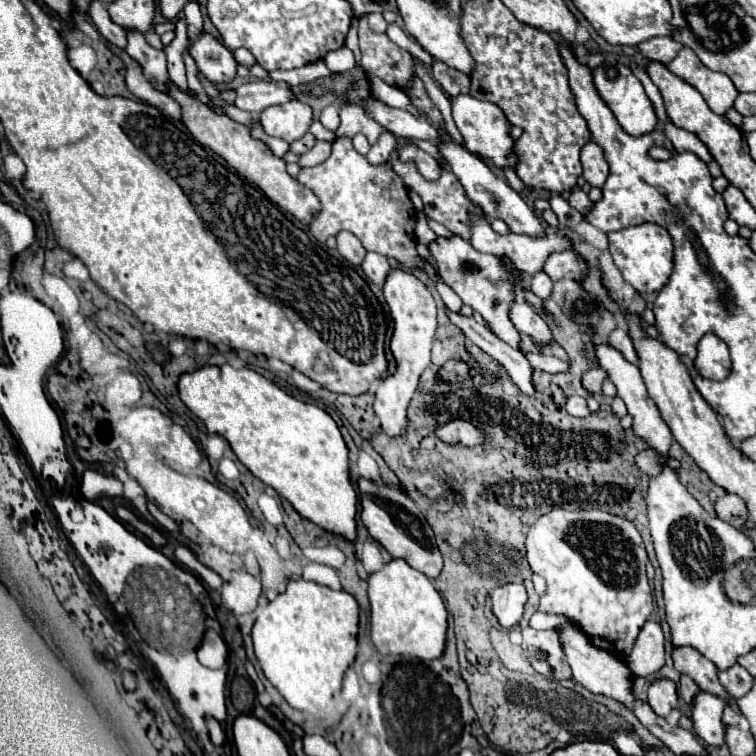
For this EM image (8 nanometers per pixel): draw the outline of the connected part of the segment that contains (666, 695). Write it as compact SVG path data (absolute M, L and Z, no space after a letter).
M658 679L648 689L648 705L658 717L666 717L672 709L678 707L676 685L670 679Z

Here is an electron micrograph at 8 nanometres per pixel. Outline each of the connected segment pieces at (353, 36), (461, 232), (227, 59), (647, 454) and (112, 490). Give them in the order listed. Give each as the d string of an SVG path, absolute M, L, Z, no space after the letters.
M352 21L348 37L346 37L346 47L354 53L356 57L356 65L360 65L360 49L358 49L358 31L356 31L356 21Z
M396 163L396 171L400 171L400 175L404 175L406 187L410 187L412 191L416 191L422 197L424 213L430 219L438 221L440 225L450 229L454 235L468 241L468 211L480 211L480 209L476 205L468 203L468 199L464 199L464 191L460 191L460 183L456 183L454 175L448 175L448 171L442 171L442 175L436 183L428 183L426 179L420 179L420 175L416 175L416 167L408 167L408 163Z
M202 33L200 39L190 47L190 55L194 57L198 69L204 73L206 79L218 85L228 85L234 81L236 61L232 53L212 35Z
M640 451L636 457L634 457L634 461L636 461L636 465L638 465L638 469L642 471L642 473L646 473L646 475L656 475L656 455L652 455L652 451Z
M86 469L82 473L80 491L88 501L94 501L100 495L120 497L122 495L122 483L112 475L102 475L102 473L94 471L94 469Z

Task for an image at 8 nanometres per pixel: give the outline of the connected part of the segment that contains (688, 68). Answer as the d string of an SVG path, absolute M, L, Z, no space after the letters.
M682 47L678 55L670 63L666 63L666 67L674 75L690 83L694 89L698 89L708 107L718 115L724 115L738 97L738 91L736 87L732 87L732 81L726 75L704 67L696 53L688 47Z

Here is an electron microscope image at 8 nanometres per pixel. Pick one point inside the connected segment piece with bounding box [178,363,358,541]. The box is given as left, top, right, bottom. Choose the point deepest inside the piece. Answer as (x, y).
(296, 448)

